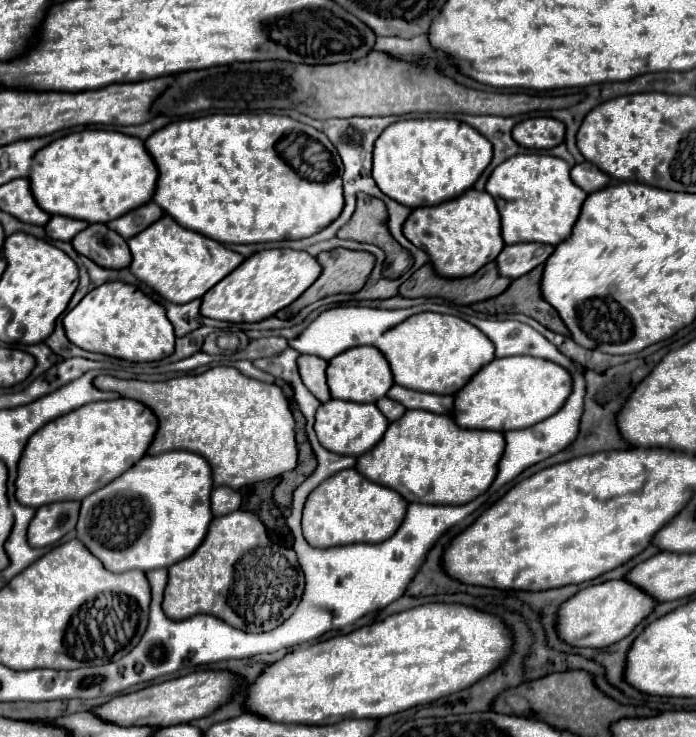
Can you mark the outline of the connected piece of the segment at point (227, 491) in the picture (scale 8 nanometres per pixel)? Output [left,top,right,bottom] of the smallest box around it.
[212,486,240,516]

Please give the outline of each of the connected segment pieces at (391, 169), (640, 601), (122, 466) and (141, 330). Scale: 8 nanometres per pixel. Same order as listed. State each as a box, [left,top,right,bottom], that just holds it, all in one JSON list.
[[372,118,492,208],[558,580,658,646],[16,398,156,508],[64,282,176,362]]

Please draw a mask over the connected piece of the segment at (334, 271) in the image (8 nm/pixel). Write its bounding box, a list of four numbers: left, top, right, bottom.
[290,248,374,314]

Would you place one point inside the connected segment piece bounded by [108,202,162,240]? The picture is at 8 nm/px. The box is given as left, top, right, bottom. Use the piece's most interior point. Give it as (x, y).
(129, 224)

